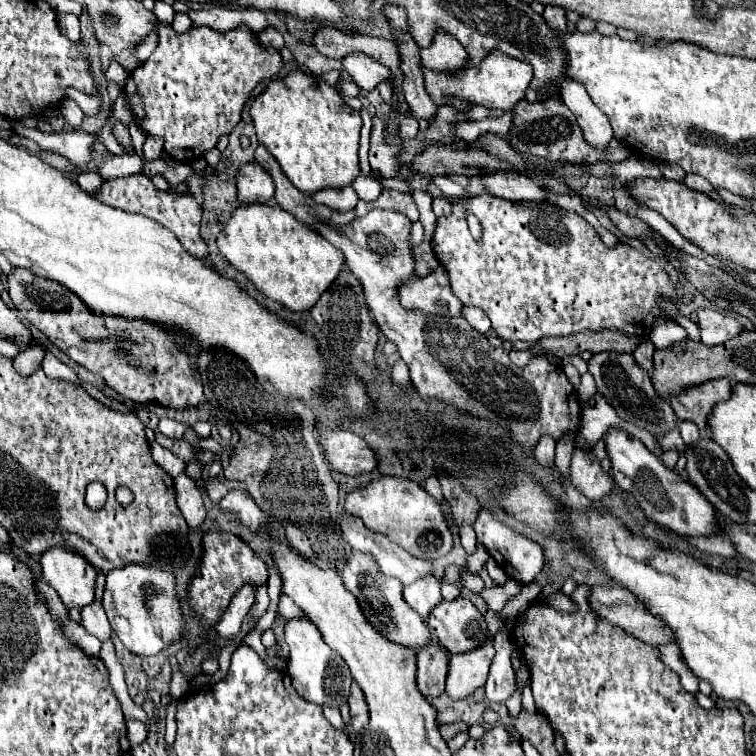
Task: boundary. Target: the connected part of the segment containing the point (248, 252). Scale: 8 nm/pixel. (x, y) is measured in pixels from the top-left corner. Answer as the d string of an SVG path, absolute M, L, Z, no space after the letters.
M243 204L237 206L217 236L219 252L239 270L243 270L259 292L285 304L295 312L309 310L321 298L323 290L343 268L343 254L329 244L317 230L311 230L279 206Z

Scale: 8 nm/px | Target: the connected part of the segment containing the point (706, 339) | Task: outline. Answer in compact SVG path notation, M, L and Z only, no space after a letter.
M699 310L699 326L701 326L701 340L707 346L723 344L745 330L745 326L739 320L715 310Z

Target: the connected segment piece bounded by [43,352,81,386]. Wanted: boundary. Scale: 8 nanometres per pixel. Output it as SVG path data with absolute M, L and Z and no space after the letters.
M51 352L45 354L45 360L43 360L43 372L47 374L47 378L53 378L53 380L65 380L65 382L71 382L75 386L81 384L81 378L77 376L75 370L71 370L69 366L65 366L59 358L55 358Z

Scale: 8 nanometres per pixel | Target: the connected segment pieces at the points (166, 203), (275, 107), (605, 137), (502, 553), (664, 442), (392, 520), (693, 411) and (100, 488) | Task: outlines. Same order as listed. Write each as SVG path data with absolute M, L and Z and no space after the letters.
M133 174L133 176L125 176L125 178L105 180L101 190L95 192L93 196L105 204L115 206L115 208L123 208L127 212L137 212L137 214L143 214L143 216L159 222L161 226L165 226L167 230L171 230L177 236L177 240L183 244L183 248L189 254L199 256L199 258L207 258L207 244L201 240L201 234L199 234L201 206L189 194L162 192L155 188L147 176Z
M301 70L291 72L283 80L273 80L263 94L255 98L251 104L251 118L257 128L259 142L267 146L267 150L277 158L279 166L283 168L285 176L293 182L297 190L303 194L315 194L325 188L343 188L349 186L359 174L359 130L362 119L360 113L337 112L345 102L339 98L339 92L335 86L329 86L327 82L317 84L313 76L303 74Z
M565 76L559 96L565 102L565 106L571 108L571 112L575 114L575 118L583 130L583 136L587 136L587 142L591 142L591 146L595 146L597 150L603 152L613 136L613 130L611 130L607 116L603 112L599 112L597 106L593 104L593 100L589 98L585 86Z
M485 508L479 510L475 532L477 540L487 548L487 552L497 560L497 564L503 568L511 564L517 570L519 580L523 584L533 582L535 574L539 574L539 570L543 568L545 562L543 548L527 540L525 536L515 534L501 522L493 520L489 510Z
M677 428L669 430L665 436L655 438L655 442L657 442L657 446L661 446L661 448L665 448L665 450L669 450L669 448L683 450L683 448L685 448L685 442L681 440L681 434L679 434L679 430L677 430Z
M379 476L345 496L347 514L359 516L367 528L385 534L415 558L437 560L453 548L451 532L443 520L439 504L417 484L399 476Z
M721 378L687 388L679 396L671 396L669 402L679 420L691 420L701 430L705 430L707 416L711 414L715 404L729 400L729 396L731 396L731 382L727 378Z
M92 482L86 490L85 502L93 510L102 507L107 498L107 492L103 484L100 482Z

